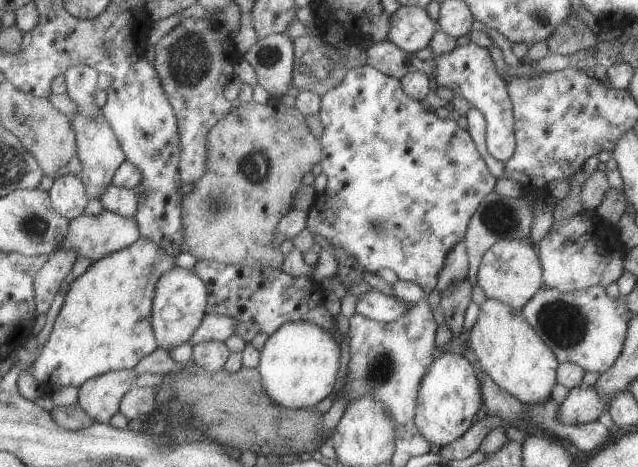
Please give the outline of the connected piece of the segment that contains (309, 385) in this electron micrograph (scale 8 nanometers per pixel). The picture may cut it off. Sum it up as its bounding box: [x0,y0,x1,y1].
[258,322,339,410]

